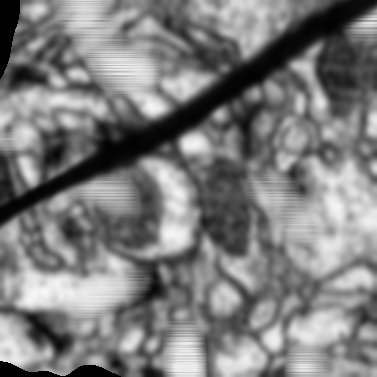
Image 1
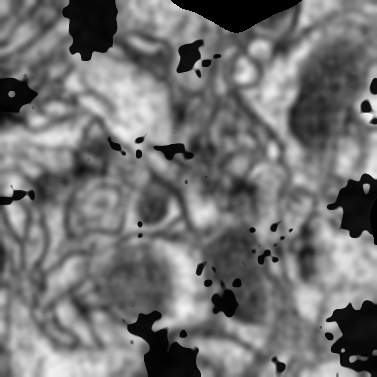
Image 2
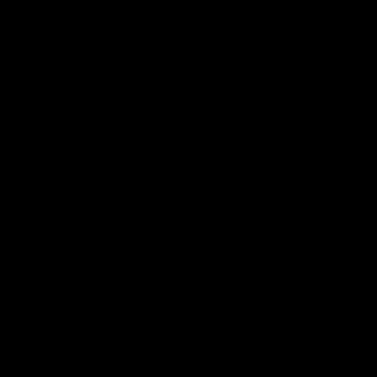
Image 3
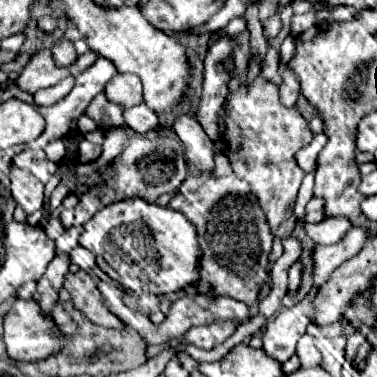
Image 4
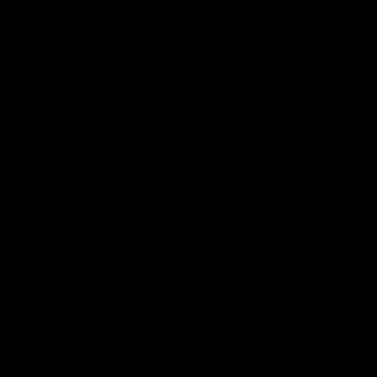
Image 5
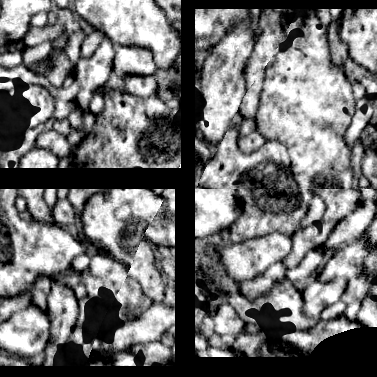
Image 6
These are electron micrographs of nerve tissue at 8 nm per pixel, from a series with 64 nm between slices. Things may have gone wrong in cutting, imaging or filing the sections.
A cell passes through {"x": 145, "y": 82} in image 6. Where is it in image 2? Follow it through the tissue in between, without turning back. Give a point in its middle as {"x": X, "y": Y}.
{"x": 165, "y": 169}

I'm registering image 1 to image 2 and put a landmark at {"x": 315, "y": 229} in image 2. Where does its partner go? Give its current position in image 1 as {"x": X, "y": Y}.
{"x": 306, "y": 167}

